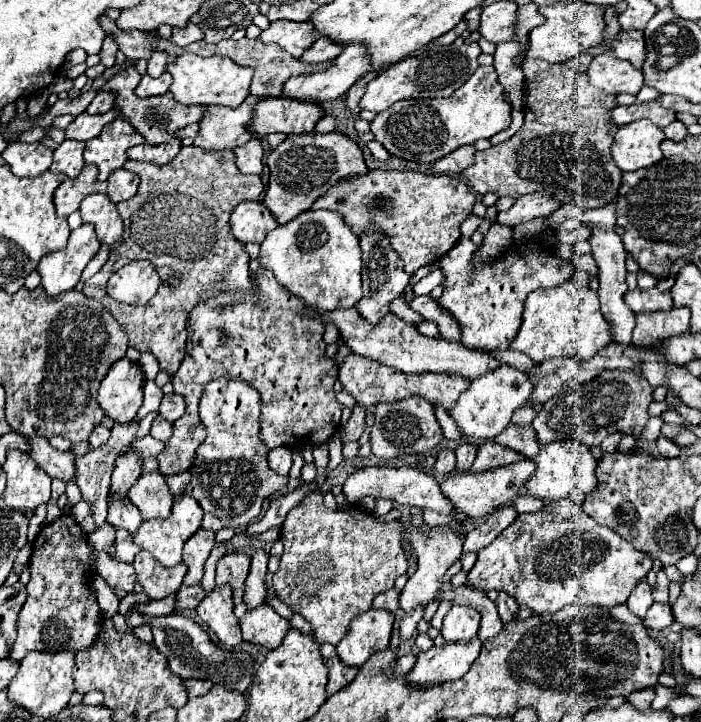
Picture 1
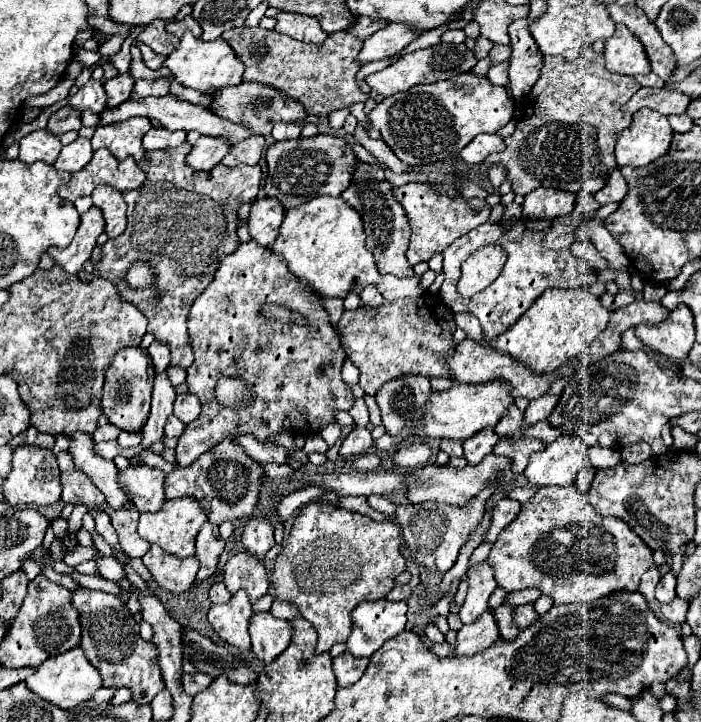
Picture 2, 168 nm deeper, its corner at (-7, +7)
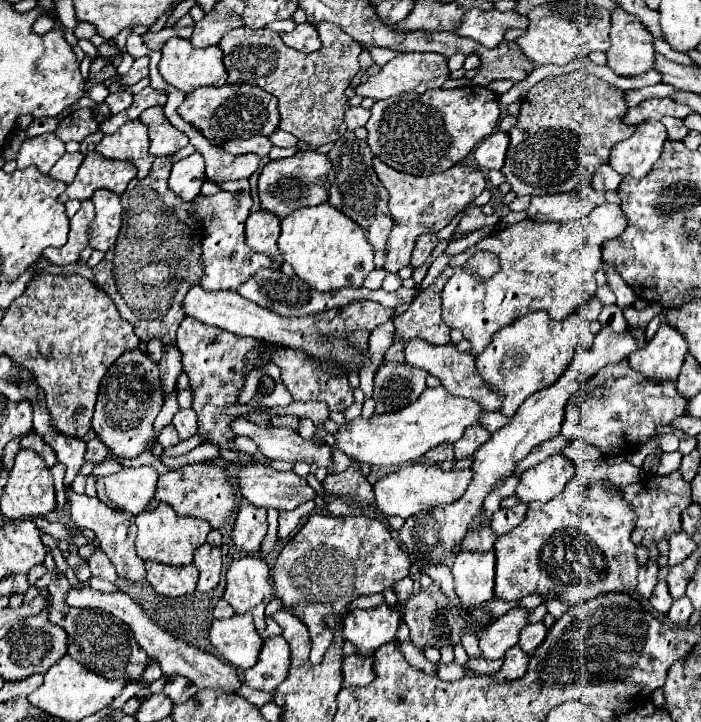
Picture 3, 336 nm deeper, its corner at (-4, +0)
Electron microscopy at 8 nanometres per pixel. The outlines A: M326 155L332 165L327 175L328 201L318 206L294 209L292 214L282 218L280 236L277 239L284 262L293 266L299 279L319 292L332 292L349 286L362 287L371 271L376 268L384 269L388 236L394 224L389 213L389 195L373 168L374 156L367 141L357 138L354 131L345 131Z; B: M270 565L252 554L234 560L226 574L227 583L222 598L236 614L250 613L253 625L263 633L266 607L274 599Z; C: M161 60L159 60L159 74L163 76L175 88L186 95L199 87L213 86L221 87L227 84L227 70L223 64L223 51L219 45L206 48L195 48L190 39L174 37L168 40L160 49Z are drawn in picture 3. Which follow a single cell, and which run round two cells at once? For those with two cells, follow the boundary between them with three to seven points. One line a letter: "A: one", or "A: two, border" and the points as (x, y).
A: two, border (328, 200), (362, 229), (366, 241), (372, 248), (376, 267)
B: one
C: one

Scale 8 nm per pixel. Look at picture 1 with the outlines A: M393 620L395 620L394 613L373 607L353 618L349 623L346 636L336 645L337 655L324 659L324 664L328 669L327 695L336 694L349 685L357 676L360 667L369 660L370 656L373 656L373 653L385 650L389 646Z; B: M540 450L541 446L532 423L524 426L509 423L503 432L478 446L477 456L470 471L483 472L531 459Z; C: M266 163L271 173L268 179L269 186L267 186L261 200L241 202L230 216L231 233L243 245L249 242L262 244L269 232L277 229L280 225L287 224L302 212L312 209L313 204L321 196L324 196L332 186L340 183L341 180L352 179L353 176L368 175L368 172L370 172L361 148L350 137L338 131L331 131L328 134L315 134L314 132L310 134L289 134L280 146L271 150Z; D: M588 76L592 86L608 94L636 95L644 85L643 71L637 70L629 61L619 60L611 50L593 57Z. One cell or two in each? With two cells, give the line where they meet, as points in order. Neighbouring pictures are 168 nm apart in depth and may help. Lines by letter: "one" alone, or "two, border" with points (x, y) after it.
A: two, border (337, 654), (343, 663), (359, 668)
B: two, border (491, 440), (519, 451), (526, 458)
C: two, border (261, 199), (270, 212), (279, 225)
D: one

